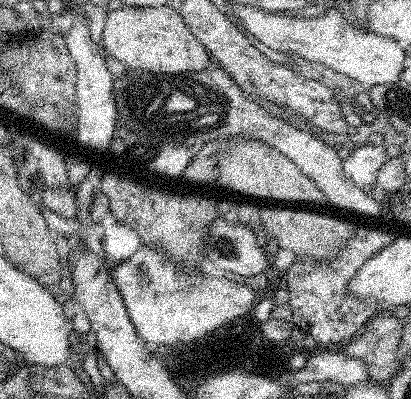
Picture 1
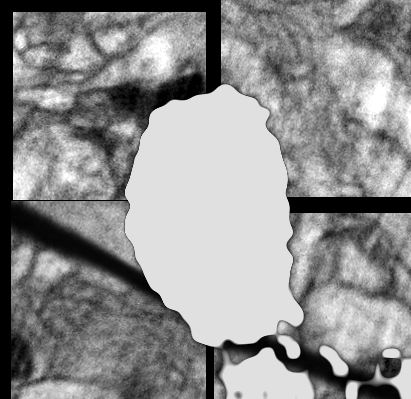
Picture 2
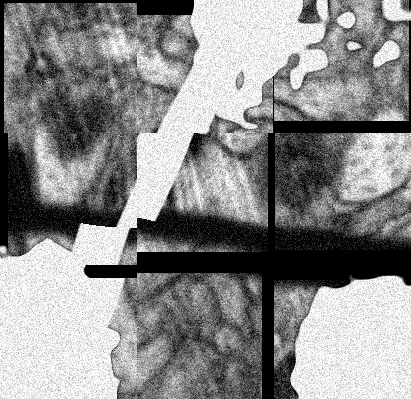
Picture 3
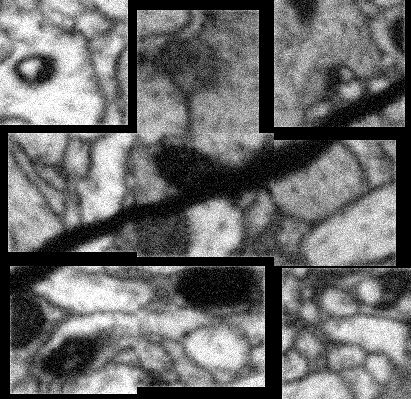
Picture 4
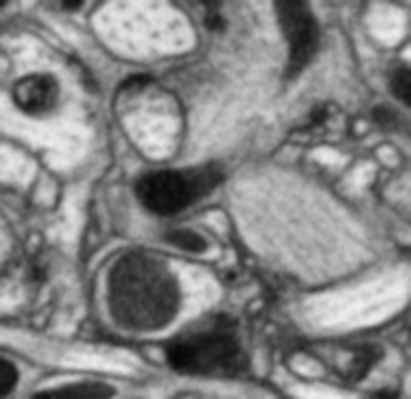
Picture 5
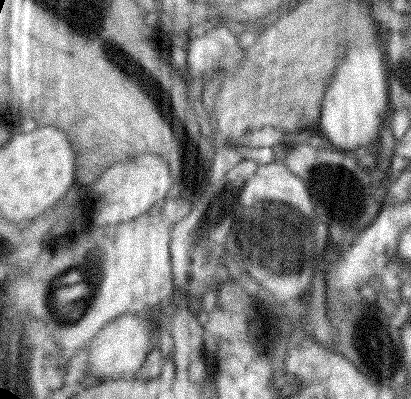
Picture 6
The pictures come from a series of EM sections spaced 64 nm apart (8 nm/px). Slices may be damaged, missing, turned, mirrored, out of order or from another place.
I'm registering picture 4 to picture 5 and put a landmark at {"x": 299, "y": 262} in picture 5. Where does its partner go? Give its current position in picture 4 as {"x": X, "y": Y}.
{"x": 291, "y": 191}

